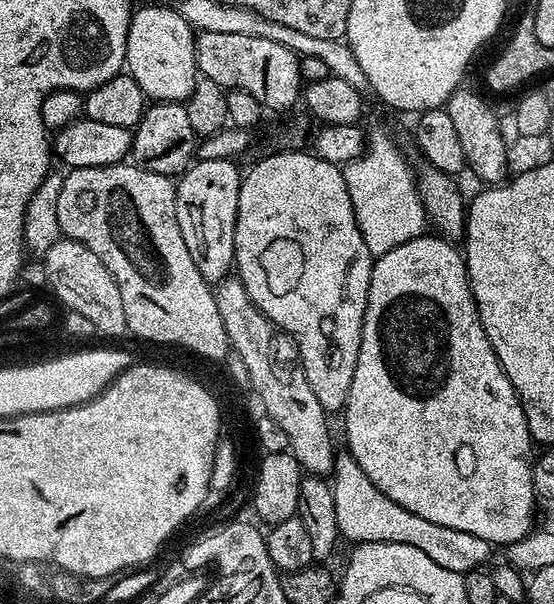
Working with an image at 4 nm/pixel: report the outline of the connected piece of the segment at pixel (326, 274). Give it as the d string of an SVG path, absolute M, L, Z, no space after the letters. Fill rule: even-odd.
M304 150L299 151L282 151L280 153L266 154L266 159L261 159L248 172L244 172L241 188L239 189L239 209L237 210L237 220L235 221L235 253L233 254L233 261L235 264L236 278L241 280L241 284L247 289L247 297L251 297L251 301L260 309L277 326L279 331L285 331L293 339L293 343L297 347L297 352L301 358L303 365L303 373L307 377L307 385L311 385L311 390L315 392L315 397L319 397L319 405L323 405L326 413L340 412L344 408L345 403L349 399L349 390L351 389L351 381L355 377L355 365L359 361L359 345L361 344L361 334L363 333L363 317L367 309L367 293L371 285L371 269L373 268L373 256L367 249L367 241L363 241L363 233L359 233L359 225L355 221L355 213L351 205L351 193L347 193L347 181L345 180L345 172L340 166L331 161L323 161L318 155L306 153Z

